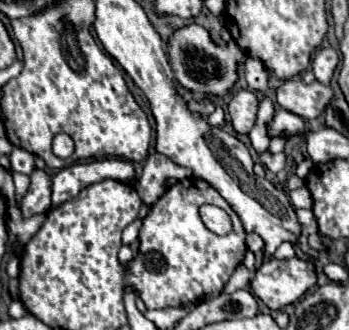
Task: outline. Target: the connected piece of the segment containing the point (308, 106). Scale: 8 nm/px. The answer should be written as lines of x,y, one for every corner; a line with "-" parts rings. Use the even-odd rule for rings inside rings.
291,78
283,82
281,88
277,88
277,104
303,120
317,118
329,100
333,98
333,92
329,86
321,82
305,84
301,78

